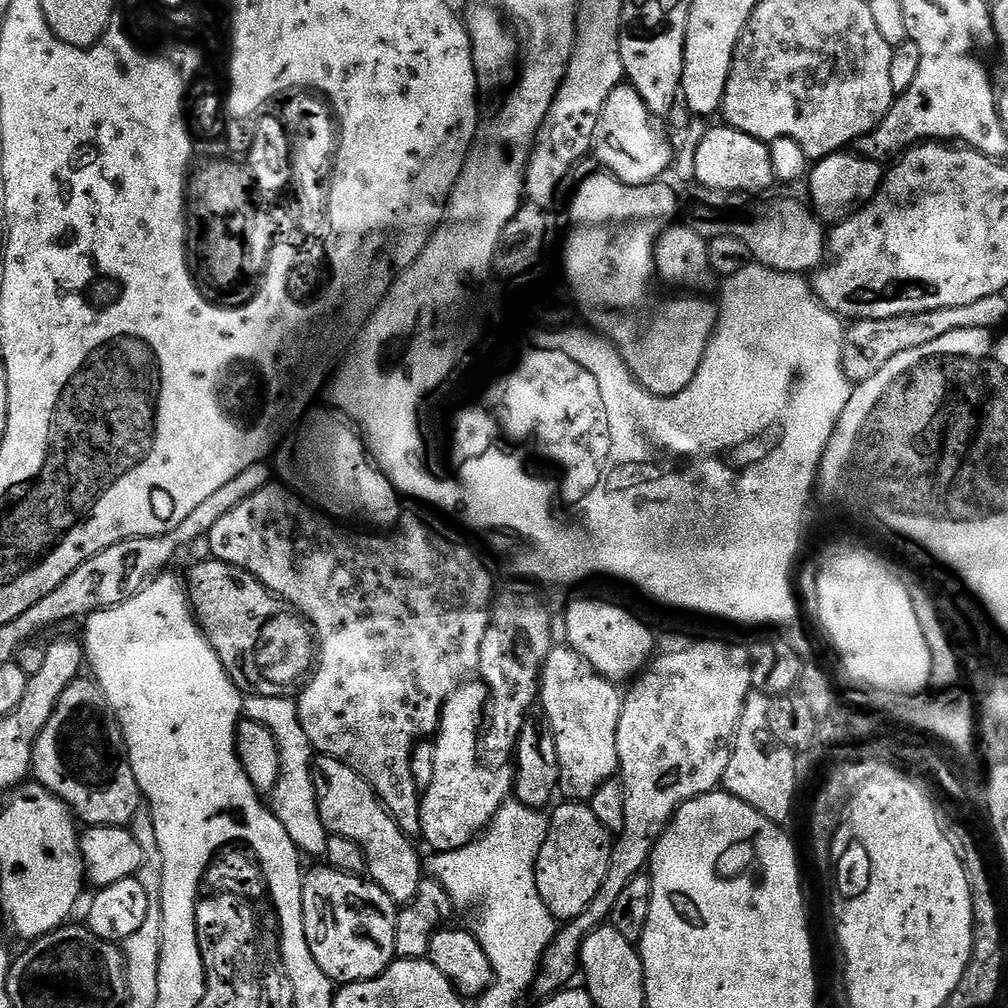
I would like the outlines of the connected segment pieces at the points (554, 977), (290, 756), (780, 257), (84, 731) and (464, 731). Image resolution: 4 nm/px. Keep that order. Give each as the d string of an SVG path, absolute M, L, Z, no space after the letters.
M704 640L701 644L700 641L693 642L690 650L682 654L657 655L635 677L632 686L624 696L622 718L618 718L618 779L626 796L626 822L612 844L612 857L606 870L606 882L602 882L602 890L594 894L594 902L590 902L590 906L586 906L578 918L567 921L557 931L540 959L540 970L534 985L534 992L540 998L547 998L573 983L572 975L577 975L580 966L582 942L586 942L594 930L605 927L611 921L612 911L622 890L626 890L626 886L630 886L630 882L634 882L634 878L649 867L656 841L668 829L677 809L721 787L732 749L728 746L720 748L720 744L727 745L735 737L746 698L754 691L752 654L747 647L727 644L724 640Z
M250 696L243 701L242 716L245 720L253 720L262 726L266 726L278 742L280 773L278 774L278 782L270 793L272 812L286 830L286 834L290 834L297 850L303 853L305 857L323 857L330 834L322 826L318 814L316 791L312 785L314 753L308 739L304 736L304 731L300 728L299 720L296 718L295 703L283 696L278 698Z
M780 196L777 200L757 202L756 217L750 228L750 248L757 261L780 272L793 274L811 273L825 263L826 228L820 225L819 218L815 216L817 213L805 204L796 196Z
M77 678L62 690L32 746L30 772L35 783L41 784L47 792L53 792L77 821L85 820L85 825L98 828L122 828L131 825L141 807L140 788L117 737L114 732L112 737L112 732L108 729L109 717L102 707L100 689L91 679L84 679Z
M469 682L461 684L459 690L444 704L440 711L440 727L431 745L434 776L430 786L423 789L420 796L420 830L419 839L424 839L432 847L433 853L453 852L475 840L487 828L488 823L498 814L498 810L513 795L514 776L511 771L496 772L487 776L480 772L476 765L476 740L478 744L478 729L486 716L486 705L490 693L483 683Z

